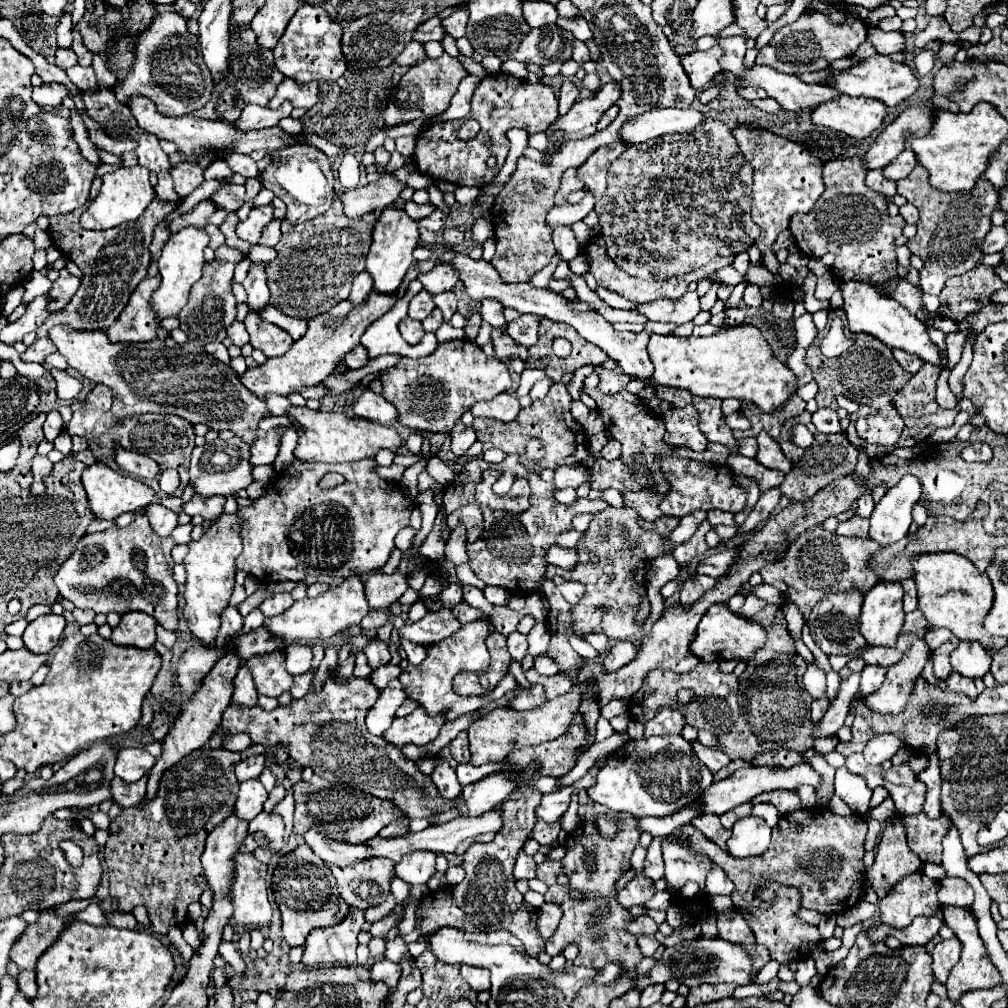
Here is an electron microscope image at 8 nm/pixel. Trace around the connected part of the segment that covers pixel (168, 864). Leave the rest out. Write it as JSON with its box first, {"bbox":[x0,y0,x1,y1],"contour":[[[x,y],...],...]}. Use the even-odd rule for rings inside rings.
{"bbox":[105,747,239,935],"contour":[[[201,747],[199,751],[185,755],[183,761],[175,763],[175,767],[169,767],[163,773],[153,799],[147,799],[139,807],[123,809],[123,813],[115,821],[111,821],[109,839],[105,843],[105,863],[109,869],[109,889],[111,895],[119,899],[119,911],[133,911],[135,905],[143,905],[149,913],[153,931],[159,935],[165,935],[173,925],[185,923],[187,907],[191,903],[197,903],[205,889],[205,875],[199,861],[205,837],[215,825],[231,815],[235,807],[235,795],[239,791],[235,765],[239,761],[239,753]]]}

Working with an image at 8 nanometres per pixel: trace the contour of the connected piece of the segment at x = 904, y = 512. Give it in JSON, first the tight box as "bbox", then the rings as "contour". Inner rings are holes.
{"bbox":[871,475,919,547],"contour":[[[915,475],[901,477],[901,481],[883,495],[871,513],[871,539],[883,547],[901,541],[913,523],[911,511],[919,497],[919,479]]]}

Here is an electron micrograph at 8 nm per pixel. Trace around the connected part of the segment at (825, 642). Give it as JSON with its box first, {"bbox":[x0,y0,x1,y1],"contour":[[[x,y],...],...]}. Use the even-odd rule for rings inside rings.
{"bbox":[809,591,865,655],"contour":[[[849,591],[845,595],[827,595],[823,597],[809,615],[809,627],[811,635],[817,643],[817,647],[825,655],[845,655],[849,651],[855,651],[857,647],[865,645],[865,639],[859,635],[859,611],[861,611],[863,593],[861,591]]]}

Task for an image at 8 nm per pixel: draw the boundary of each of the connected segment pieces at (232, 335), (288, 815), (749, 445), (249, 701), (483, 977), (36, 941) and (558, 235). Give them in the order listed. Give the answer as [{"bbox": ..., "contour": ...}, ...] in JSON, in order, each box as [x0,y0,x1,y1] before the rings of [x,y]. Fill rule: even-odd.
[{"bbox":[227,319,249,347],"contour":[[[235,319],[235,323],[231,323],[231,327],[227,329],[227,337],[233,341],[233,345],[243,347],[243,345],[249,341],[249,335],[247,335],[247,329],[245,329],[245,323]]]},{"bbox":[273,788,295,842],"contour":[[[292,788],[286,793],[284,799],[280,801],[273,809],[273,813],[281,814],[285,824],[284,842],[287,842],[289,835],[293,830],[293,819],[295,803]]]},{"bbox":[737,437,757,457],"contour":[[[753,437],[739,439],[739,441],[737,441],[737,451],[739,451],[741,455],[755,457],[755,455],[757,455],[757,439],[753,439]]]},{"bbox":[233,665,257,709],"contour":[[[241,665],[237,677],[235,677],[235,693],[233,693],[233,705],[239,709],[255,707],[257,705],[257,691],[251,679],[251,673]]]},{"bbox":[461,967,491,991],"contour":[[[461,967],[461,975],[463,975],[463,979],[471,985],[473,991],[491,989],[489,971],[483,969],[483,967]]]},{"bbox":[11,909,73,999],"contour":[[[49,909],[41,911],[39,919],[27,927],[27,931],[21,935],[21,939],[11,949],[11,959],[19,965],[19,989],[25,993],[27,999],[35,997],[37,983],[35,983],[35,963],[41,957],[41,953],[57,939],[57,935],[63,931],[67,923],[71,923],[73,917],[55,917]]]},{"bbox":[553,227,579,261],"contour":[[[559,227],[553,231],[553,243],[557,253],[565,259],[571,261],[579,253],[579,243],[571,231],[571,227]]]}]

